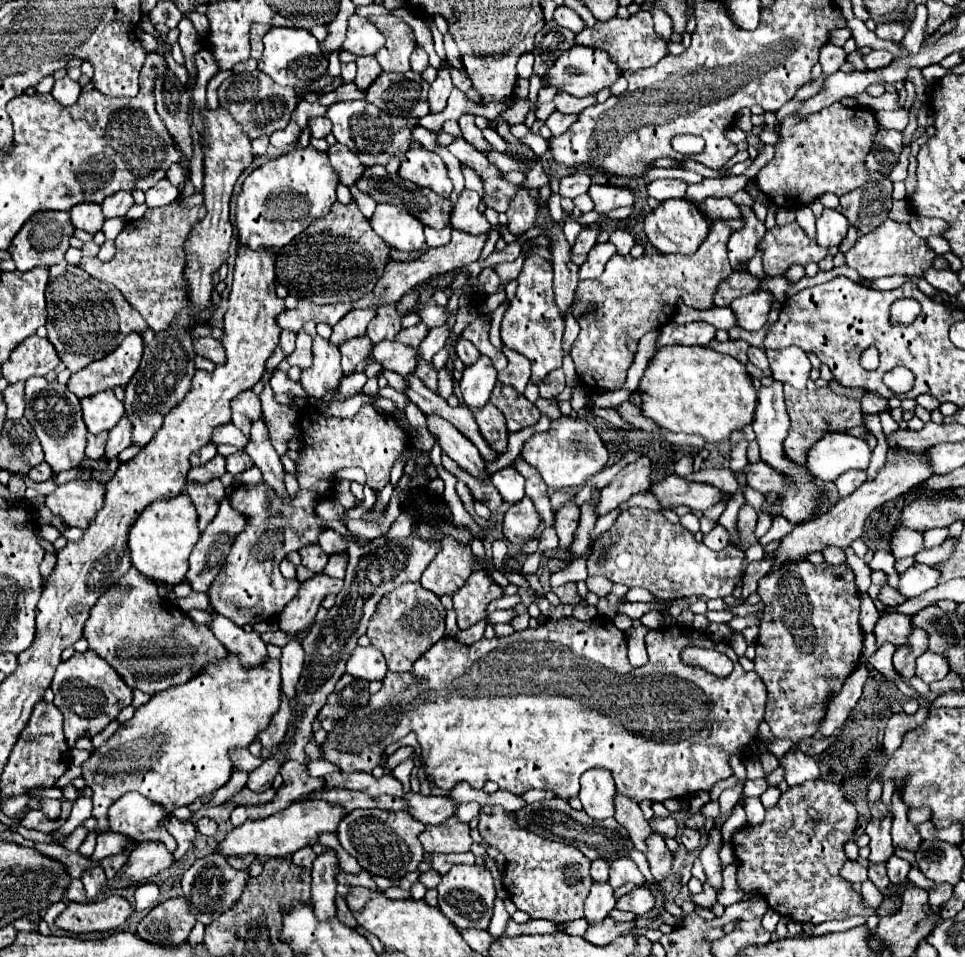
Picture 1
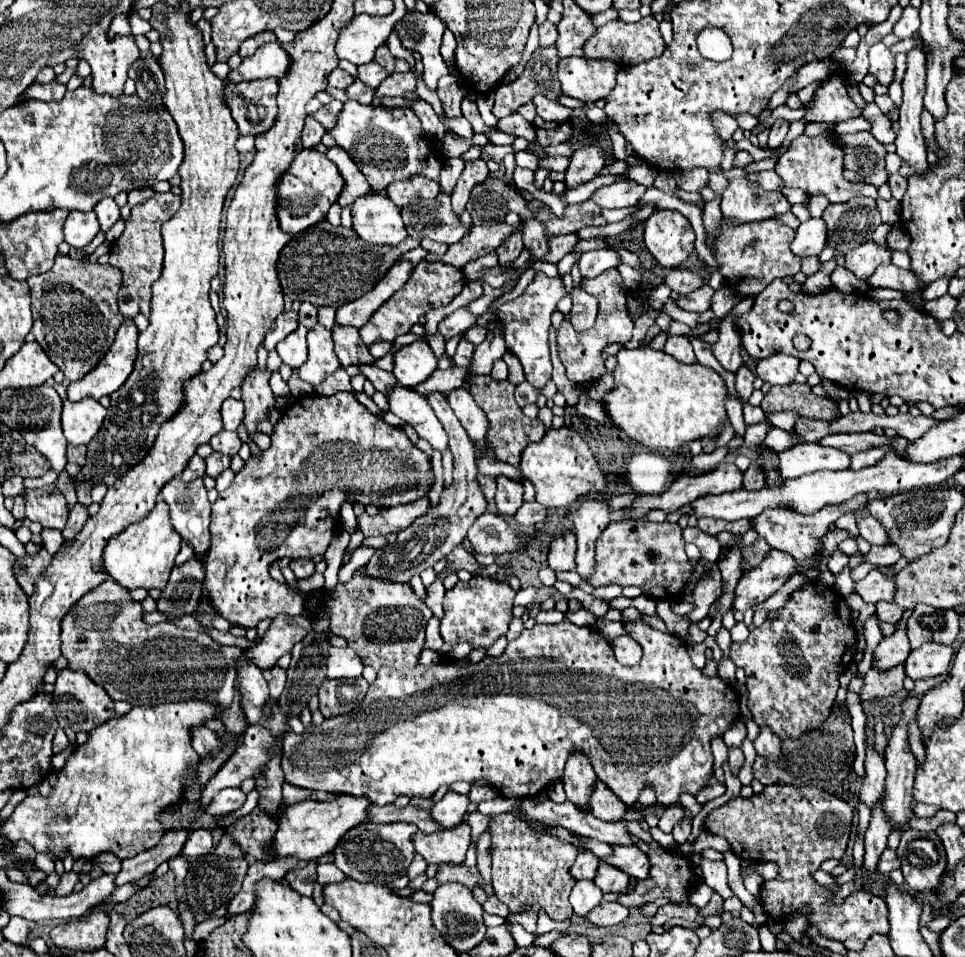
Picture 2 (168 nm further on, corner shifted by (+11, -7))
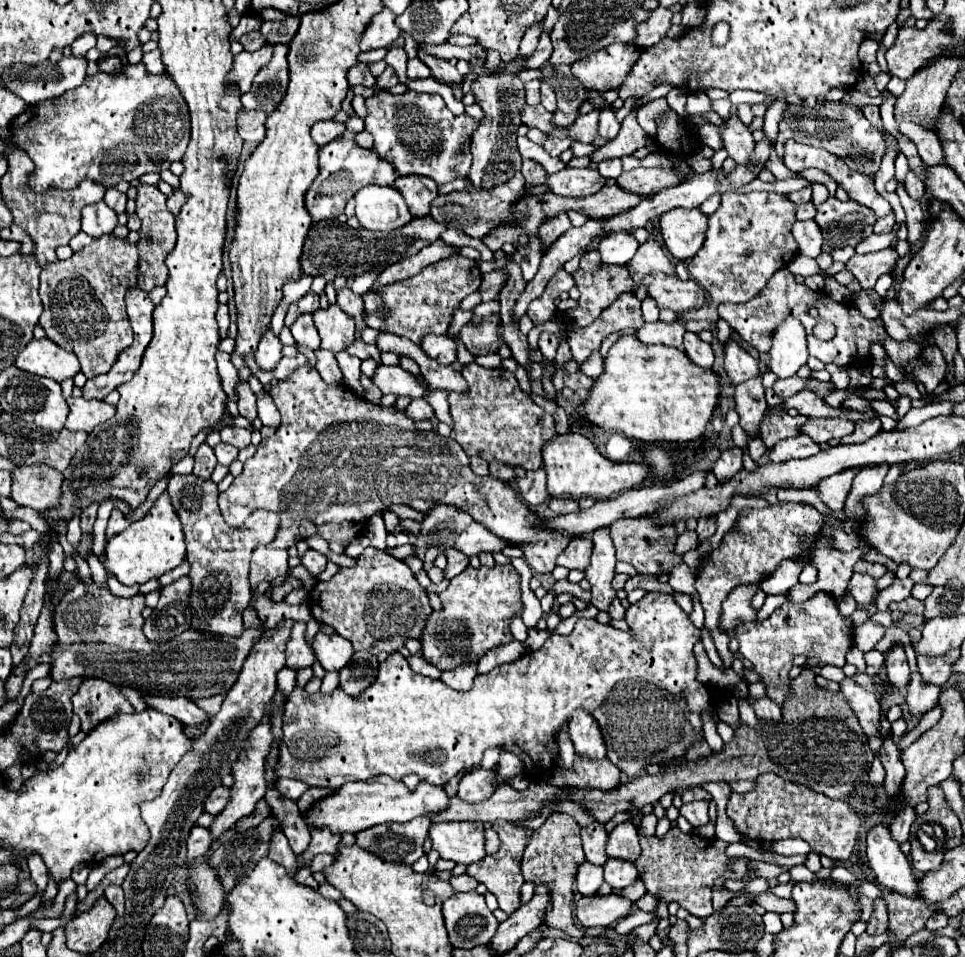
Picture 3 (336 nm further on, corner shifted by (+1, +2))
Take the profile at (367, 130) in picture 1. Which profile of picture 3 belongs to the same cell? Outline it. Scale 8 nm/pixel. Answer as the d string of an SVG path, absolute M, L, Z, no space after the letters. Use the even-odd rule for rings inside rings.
M408 92L402 96L378 94L366 98L366 130L374 136L374 152L394 166L396 174L420 174L446 184L470 170L470 138L478 120L468 114L452 116L442 96Z

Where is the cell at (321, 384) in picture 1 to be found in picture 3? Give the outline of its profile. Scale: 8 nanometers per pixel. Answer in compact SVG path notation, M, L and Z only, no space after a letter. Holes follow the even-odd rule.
M330 304L326 310L316 310L312 316L322 338L322 350L338 354L354 342L354 320L346 316L338 304Z

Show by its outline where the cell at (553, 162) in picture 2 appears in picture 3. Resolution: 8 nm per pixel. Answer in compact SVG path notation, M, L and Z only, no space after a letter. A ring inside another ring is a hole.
M626 116L626 122L620 128L620 134L604 144L602 148L598 148L594 154L590 154L592 162L604 162L604 160L612 160L612 158L620 158L624 154L632 154L638 148L646 146L646 132L642 130L642 126L638 124L636 116Z

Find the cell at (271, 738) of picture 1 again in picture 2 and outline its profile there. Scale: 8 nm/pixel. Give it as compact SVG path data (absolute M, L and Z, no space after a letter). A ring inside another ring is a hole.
M274 667L274 669L272 669L272 681L268 683L272 699L278 699L278 695L280 695L282 689L284 689L284 683L286 683L286 671L280 669L280 667Z

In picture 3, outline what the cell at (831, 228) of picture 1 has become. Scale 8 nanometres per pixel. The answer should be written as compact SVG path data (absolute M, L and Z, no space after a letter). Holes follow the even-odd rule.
M816 220L794 222L792 234L798 242L800 254L804 254L808 258L816 258L822 252L822 230L816 224Z

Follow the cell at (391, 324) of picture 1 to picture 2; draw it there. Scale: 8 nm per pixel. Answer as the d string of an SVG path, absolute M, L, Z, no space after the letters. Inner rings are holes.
M422 259L414 267L410 281L400 291L396 291L396 295L392 295L384 305L380 305L380 311L376 311L376 315L372 315L372 319L364 323L364 327L360 327L362 341L366 345L372 345L374 341L394 341L398 335L410 333L412 325L416 325L422 315L436 307L448 305L464 289L464 285L466 277L460 269L446 263Z

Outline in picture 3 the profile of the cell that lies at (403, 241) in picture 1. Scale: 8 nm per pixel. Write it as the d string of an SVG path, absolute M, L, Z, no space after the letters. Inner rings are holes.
M366 186L358 190L356 218L368 230L390 232L406 226L414 216L406 208L404 196L394 186Z

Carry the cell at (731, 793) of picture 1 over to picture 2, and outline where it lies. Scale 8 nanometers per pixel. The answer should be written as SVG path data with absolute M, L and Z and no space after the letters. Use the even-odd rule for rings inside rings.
M730 749L730 751L728 751L728 763L730 763L730 767L732 767L732 773L738 775L740 767L742 767L742 763L744 763L744 753L742 753L742 749Z

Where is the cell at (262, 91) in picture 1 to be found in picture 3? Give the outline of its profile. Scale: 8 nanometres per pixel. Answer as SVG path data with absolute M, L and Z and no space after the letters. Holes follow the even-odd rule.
M286 44L274 46L272 62L256 74L250 92L242 96L242 104L246 106L246 110L262 110L264 114L272 114L278 102L282 102L288 86L286 54L288 54Z

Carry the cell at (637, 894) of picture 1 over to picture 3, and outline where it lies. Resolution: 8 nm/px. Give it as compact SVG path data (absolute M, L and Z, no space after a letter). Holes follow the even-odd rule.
M596 894L576 902L576 918L584 928L612 926L632 912L632 902L620 894Z

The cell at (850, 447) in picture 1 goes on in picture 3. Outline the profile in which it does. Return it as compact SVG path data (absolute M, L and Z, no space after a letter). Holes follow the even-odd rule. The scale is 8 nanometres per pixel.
M796 436L796 438L786 438L774 446L770 452L772 462L788 462L788 460L802 460L810 458L820 452L820 444L814 442L808 436Z

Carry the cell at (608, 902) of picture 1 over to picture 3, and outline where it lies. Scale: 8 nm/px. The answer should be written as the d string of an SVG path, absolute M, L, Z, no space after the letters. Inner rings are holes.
M584 862L580 866L580 872L576 874L576 890L582 894L582 896L594 896L600 886L604 884L604 872L602 868L590 864L590 862Z

